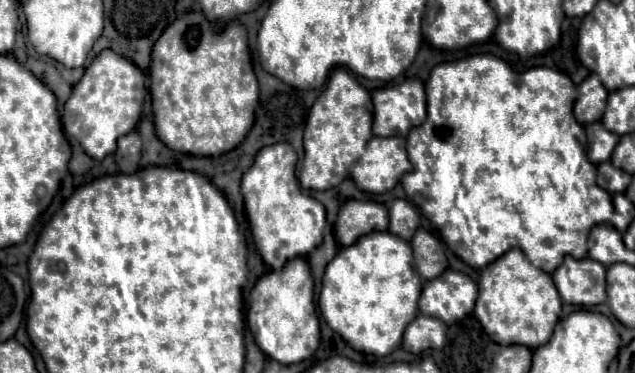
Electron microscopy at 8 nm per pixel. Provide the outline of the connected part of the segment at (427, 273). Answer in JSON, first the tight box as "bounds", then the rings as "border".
{"bounds":[411,229,447,281],"border":[[[417,229],[411,241],[411,247],[415,255],[415,267],[423,281],[435,279],[447,269],[447,257],[445,257],[443,243],[429,231]]]}

